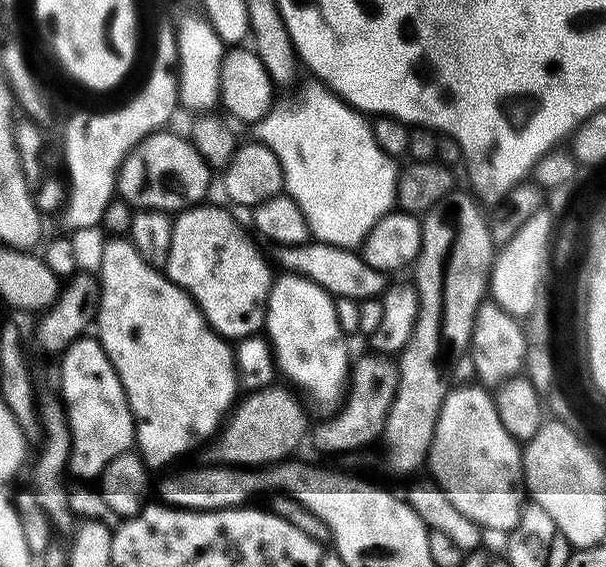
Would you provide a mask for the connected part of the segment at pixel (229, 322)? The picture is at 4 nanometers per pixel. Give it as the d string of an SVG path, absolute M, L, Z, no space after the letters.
M197 204L175 219L166 259L166 277L196 301L204 319L221 338L251 338L265 329L264 316L274 281L272 266L244 235L230 211L208 205Z

